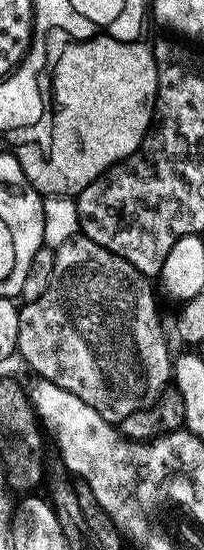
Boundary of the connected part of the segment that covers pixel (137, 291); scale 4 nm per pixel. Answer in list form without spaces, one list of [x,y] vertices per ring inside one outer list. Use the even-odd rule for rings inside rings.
[[[77,237],[66,241],[60,247],[55,248],[54,273],[50,277],[50,285],[46,285],[46,293],[38,297],[36,303],[24,303],[22,313],[18,317],[18,348],[24,349],[28,343],[28,319],[32,319],[32,348],[28,351],[28,363],[33,367],[41,379],[49,379],[51,383],[57,383],[62,389],[74,393],[90,407],[94,413],[102,416],[107,423],[119,425],[123,419],[130,417],[139,411],[146,411],[156,404],[156,400],[164,394],[174,375],[174,359],[168,356],[168,343],[164,340],[164,327],[160,324],[160,315],[156,312],[156,299],[152,296],[152,287],[147,278],[136,271],[122,257],[102,249],[94,241]]]

